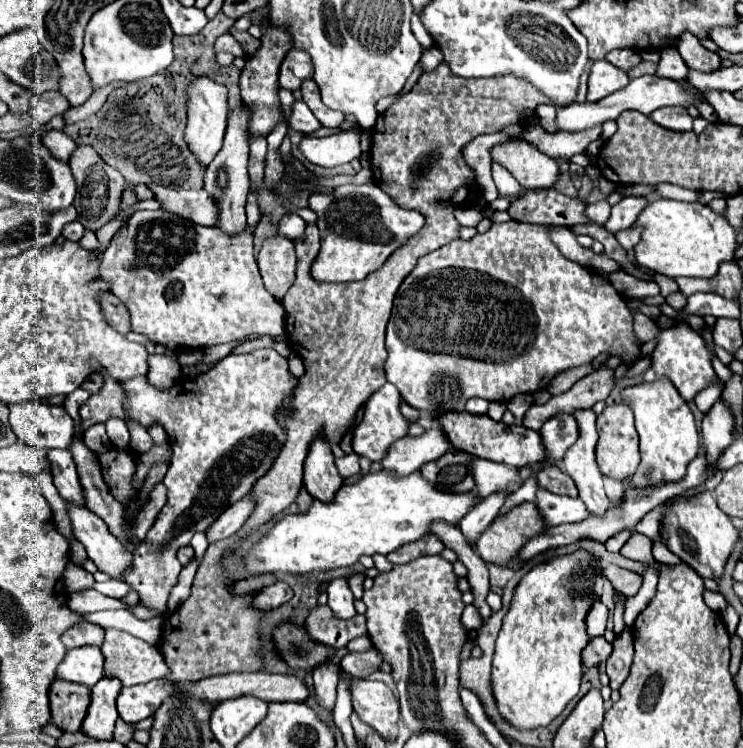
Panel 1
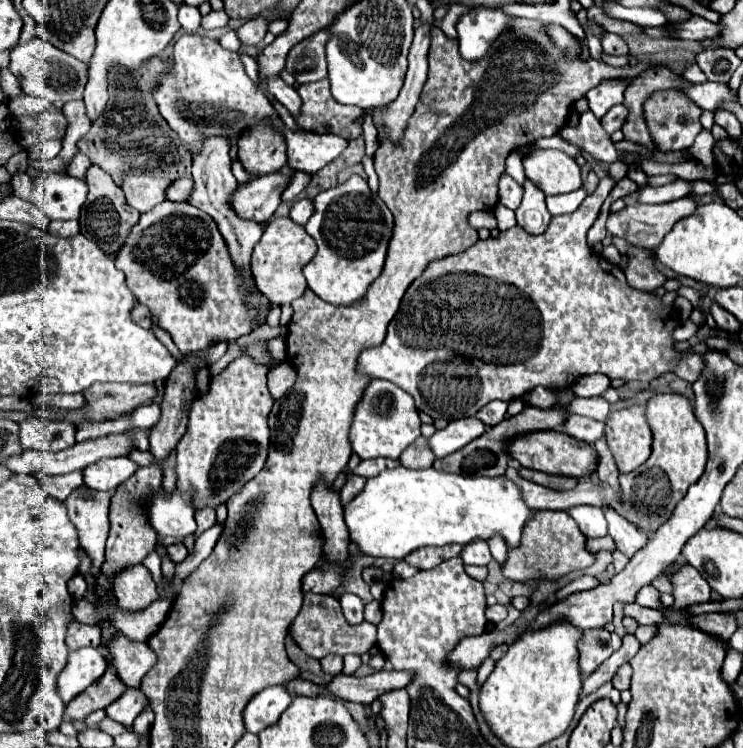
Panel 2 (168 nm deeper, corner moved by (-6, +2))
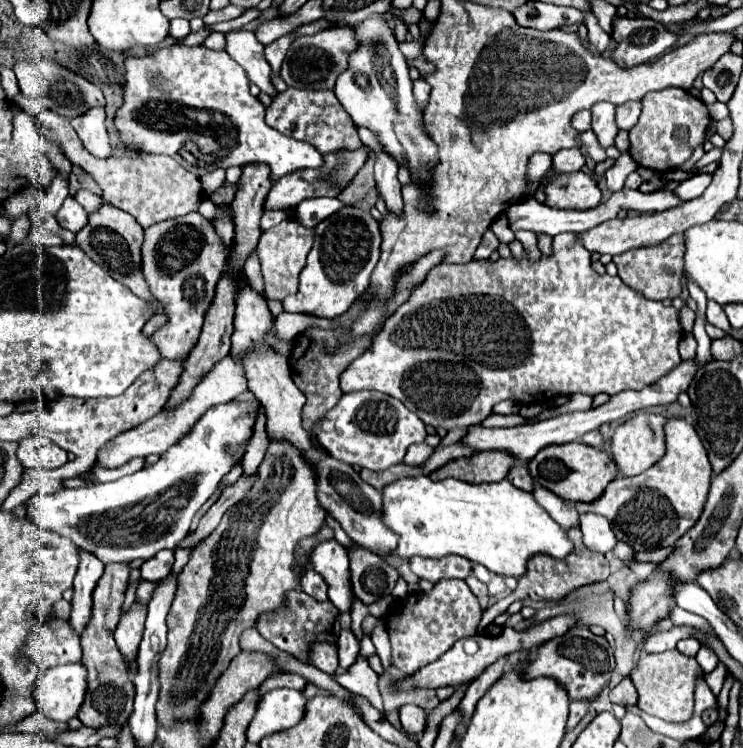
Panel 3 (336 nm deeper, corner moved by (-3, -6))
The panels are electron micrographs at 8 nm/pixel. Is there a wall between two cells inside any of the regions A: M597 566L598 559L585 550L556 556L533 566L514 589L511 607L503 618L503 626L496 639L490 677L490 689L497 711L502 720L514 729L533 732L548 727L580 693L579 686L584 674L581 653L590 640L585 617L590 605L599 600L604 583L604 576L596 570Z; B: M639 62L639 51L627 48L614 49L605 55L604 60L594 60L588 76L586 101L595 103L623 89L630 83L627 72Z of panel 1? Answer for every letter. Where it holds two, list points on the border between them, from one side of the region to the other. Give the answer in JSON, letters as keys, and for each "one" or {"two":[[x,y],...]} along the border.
{"A":"one","B":{"two":[[604,60],[606,59],[626,72]]}}

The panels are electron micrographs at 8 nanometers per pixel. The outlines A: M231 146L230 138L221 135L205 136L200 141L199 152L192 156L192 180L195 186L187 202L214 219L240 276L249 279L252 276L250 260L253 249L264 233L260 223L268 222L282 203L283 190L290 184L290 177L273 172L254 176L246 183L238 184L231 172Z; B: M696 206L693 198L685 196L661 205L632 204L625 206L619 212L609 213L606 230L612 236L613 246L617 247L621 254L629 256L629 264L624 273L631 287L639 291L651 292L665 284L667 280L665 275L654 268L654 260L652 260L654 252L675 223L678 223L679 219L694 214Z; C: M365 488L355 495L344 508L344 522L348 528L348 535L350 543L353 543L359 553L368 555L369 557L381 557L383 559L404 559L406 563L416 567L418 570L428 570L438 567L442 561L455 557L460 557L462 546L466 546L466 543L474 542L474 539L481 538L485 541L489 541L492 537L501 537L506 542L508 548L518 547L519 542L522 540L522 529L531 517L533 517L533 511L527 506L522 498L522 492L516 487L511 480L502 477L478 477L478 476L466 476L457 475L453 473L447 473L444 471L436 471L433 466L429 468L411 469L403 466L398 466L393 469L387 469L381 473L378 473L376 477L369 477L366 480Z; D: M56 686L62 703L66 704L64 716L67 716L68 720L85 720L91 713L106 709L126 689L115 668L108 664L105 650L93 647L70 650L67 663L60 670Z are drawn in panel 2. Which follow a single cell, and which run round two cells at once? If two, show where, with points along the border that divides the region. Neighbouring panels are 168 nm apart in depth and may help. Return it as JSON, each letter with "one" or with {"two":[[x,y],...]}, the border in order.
{"A":{"two":[[237,183],[230,195],[230,208],[239,217],[259,223]]},"B":{"two":[[612,236],[622,237],[634,246],[653,252]]},"C":{"two":[[461,546],[457,542],[440,546],[426,545],[411,551],[403,558]]},"D":{"two":[[109,665],[100,677],[79,692],[69,702],[65,703]]}}

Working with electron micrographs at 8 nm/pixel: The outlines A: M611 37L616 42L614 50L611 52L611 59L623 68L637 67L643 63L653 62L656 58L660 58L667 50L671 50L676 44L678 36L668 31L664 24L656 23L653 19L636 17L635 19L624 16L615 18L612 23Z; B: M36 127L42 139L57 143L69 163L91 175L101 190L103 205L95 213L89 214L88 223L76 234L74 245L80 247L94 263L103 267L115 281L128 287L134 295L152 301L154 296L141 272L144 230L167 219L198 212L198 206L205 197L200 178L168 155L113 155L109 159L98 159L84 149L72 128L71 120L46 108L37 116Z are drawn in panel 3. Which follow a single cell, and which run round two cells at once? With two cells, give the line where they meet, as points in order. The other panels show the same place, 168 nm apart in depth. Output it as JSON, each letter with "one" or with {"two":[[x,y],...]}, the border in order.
{"A":"one","B":{"two":[[103,203],[107,202],[121,210],[125,210],[144,229]]}}

